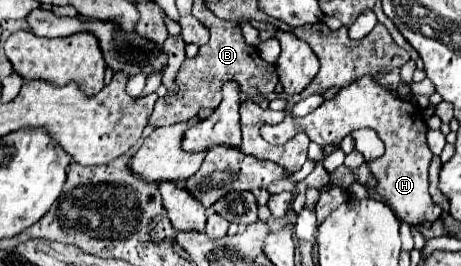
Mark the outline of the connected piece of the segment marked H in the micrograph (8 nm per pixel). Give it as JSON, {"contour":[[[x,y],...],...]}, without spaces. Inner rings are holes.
{"contour":[[[372,76],[360,78],[352,82],[352,86],[342,88],[338,98],[324,102],[306,118],[290,118],[286,116],[278,124],[266,124],[260,128],[260,136],[270,144],[286,144],[298,132],[306,132],[308,138],[320,146],[338,144],[346,134],[372,128],[378,138],[384,142],[384,154],[372,162],[368,162],[372,174],[378,178],[378,190],[374,190],[380,198],[384,198],[396,216],[406,224],[422,224],[436,222],[442,214],[442,208],[432,202],[428,194],[428,166],[432,160],[432,152],[426,144],[426,120],[422,110],[410,102],[394,96],[390,90],[382,88],[380,82]]]}

